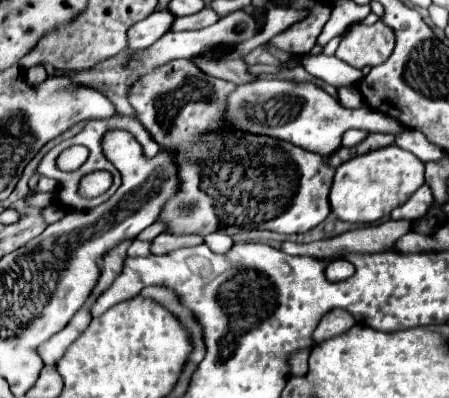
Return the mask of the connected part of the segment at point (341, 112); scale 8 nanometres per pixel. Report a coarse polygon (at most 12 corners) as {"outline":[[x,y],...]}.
{"outline":[[257,80],[229,96],[229,124],[329,158],[349,128],[399,134],[313,82]]}

